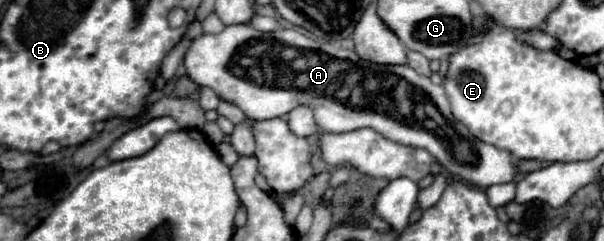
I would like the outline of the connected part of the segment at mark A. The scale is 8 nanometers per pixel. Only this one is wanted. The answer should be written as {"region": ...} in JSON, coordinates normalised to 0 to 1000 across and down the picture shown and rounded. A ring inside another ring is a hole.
{"region":[[[384,100],[361,141],[321,158],[305,274],[325,349],[351,365],[364,415],[394,440],[417,498],[450,498],[490,440],[513,440],[536,548],[616,531],[649,589],[709,622],[745,722],[795,780],[851,755],[858,722],[851,647],[781,564],[748,481],[735,357],[689,307],[675,266],[616,266],[593,241],[586,207],[570,207],[553,174],[523,174],[497,124],[460,116],[437,141],[414,100]],[[692,423],[699,423],[695,473]]]}

